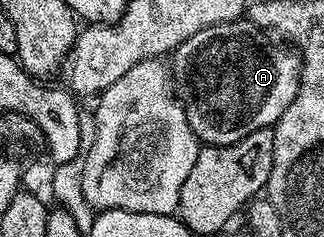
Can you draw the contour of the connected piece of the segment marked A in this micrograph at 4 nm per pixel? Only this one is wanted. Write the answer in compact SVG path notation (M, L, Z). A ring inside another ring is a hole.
M244 22L219 23L217 27L194 33L194 37L182 41L182 45L178 45L170 55L170 71L175 82L176 79L180 82L181 89L188 91L192 83L196 83L196 91L182 95L184 112L196 138L209 147L237 143L250 133L271 128L279 121L286 105L294 101L300 88L302 60L299 54L291 46L271 43L254 24Z

